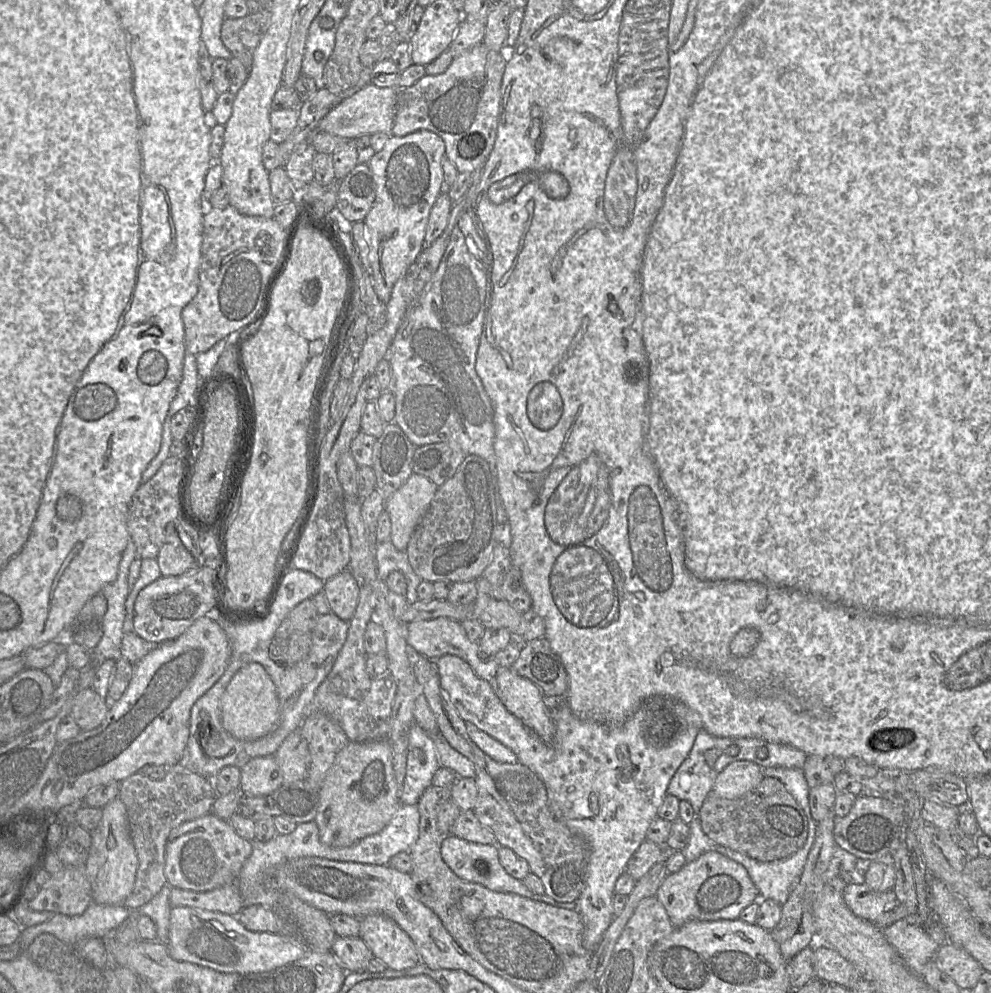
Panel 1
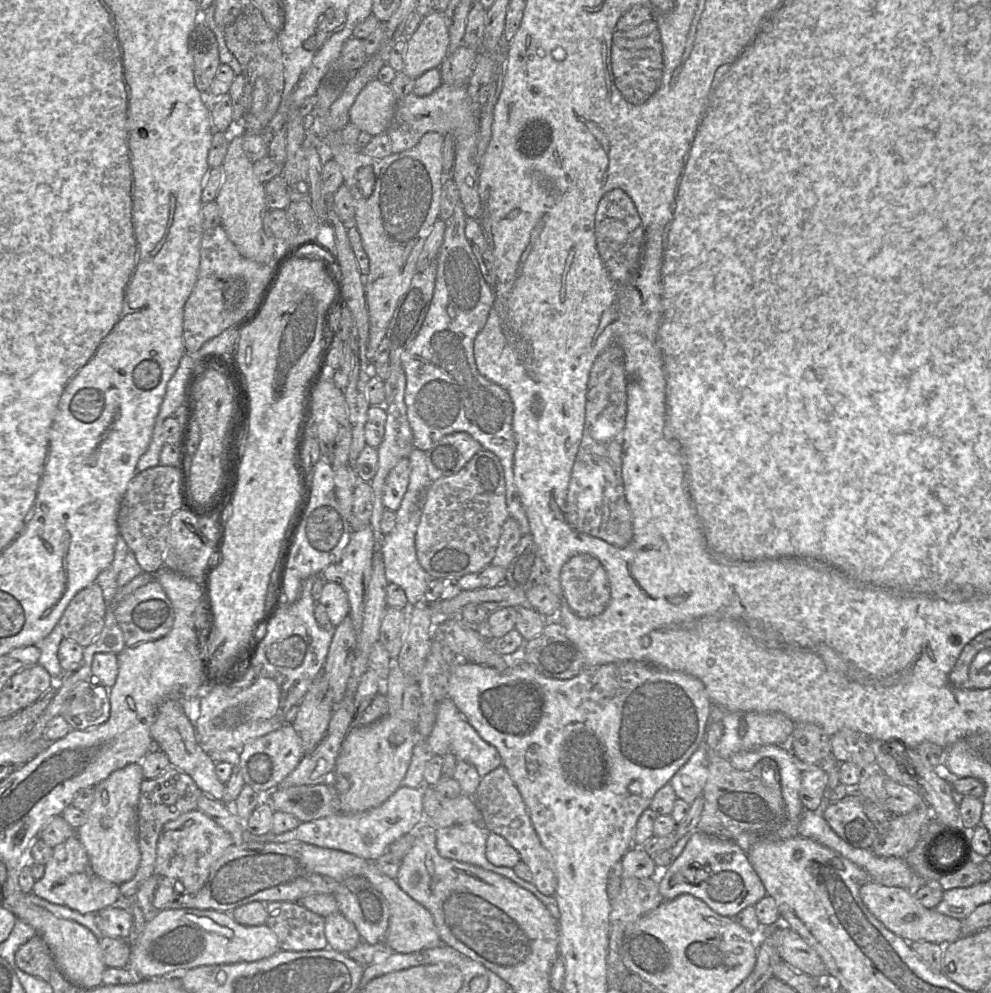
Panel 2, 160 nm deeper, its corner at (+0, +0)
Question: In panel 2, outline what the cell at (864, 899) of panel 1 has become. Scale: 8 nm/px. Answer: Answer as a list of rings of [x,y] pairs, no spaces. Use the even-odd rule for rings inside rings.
[[[869,881],[860,888],[859,894],[864,905],[873,916],[888,930],[909,943],[926,941],[943,946],[956,941],[962,936],[961,920],[945,916],[934,908],[924,907],[919,903],[914,892]]]

